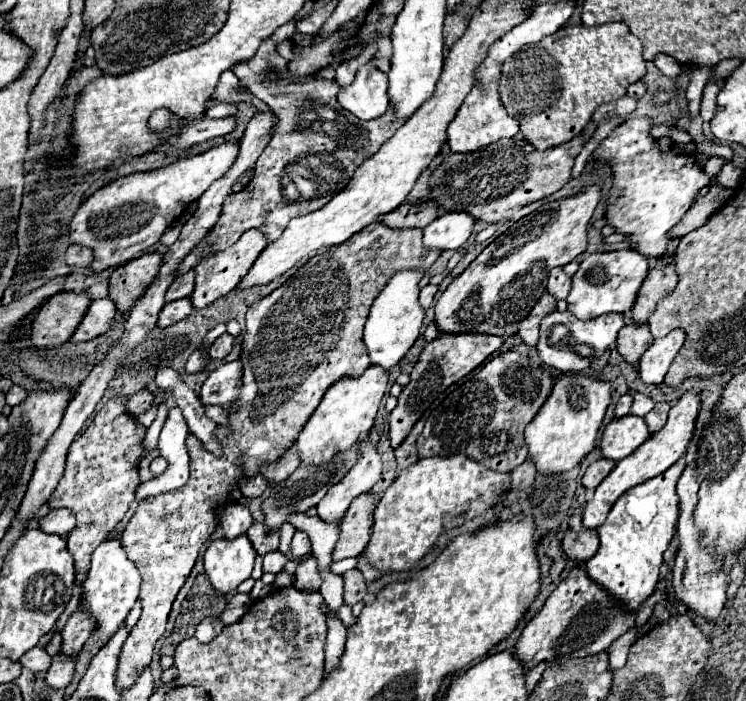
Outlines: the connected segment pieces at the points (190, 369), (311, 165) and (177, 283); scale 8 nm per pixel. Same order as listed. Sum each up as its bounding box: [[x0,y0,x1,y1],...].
[[185,348,209,374],[210,38,404,254],[166,270,194,302]]

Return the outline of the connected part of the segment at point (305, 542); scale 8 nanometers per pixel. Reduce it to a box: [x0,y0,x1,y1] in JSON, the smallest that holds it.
[292,530,312,556]

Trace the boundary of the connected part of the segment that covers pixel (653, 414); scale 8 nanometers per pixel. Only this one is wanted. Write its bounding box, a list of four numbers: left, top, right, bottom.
[646,402,670,432]

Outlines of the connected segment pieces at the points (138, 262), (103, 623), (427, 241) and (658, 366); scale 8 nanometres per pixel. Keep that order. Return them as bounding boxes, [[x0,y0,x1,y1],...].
[[110,254,162,316],[82,538,140,638],[424,212,476,250],[638,330,684,384]]

